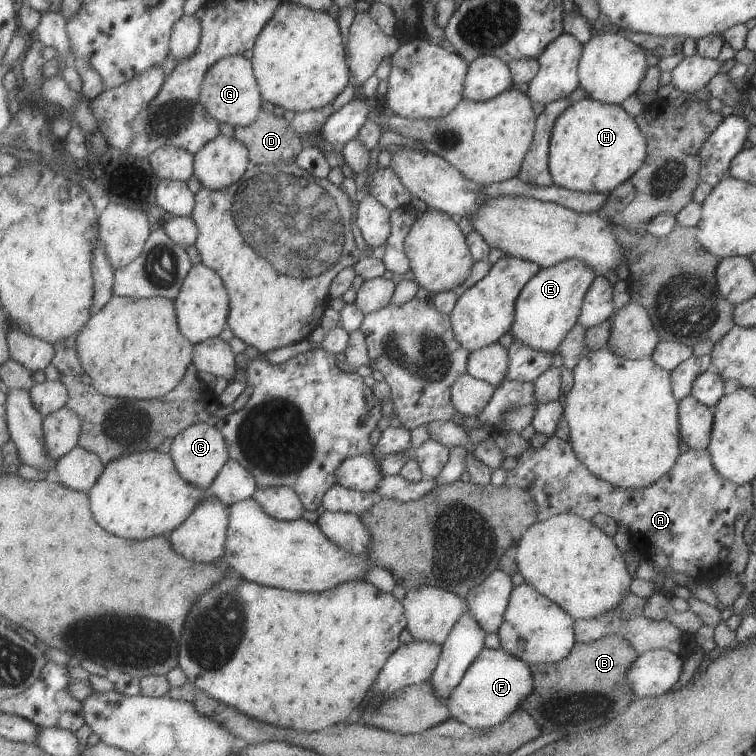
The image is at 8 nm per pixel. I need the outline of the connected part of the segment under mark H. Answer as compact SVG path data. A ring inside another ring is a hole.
M583 98L565 107L554 120L549 139L548 169L558 187L577 192L610 192L625 182L646 155L646 140L634 117L619 104Z

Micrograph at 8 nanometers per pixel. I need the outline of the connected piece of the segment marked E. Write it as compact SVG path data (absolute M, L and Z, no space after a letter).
M565 259L561 260L561 262L556 262L553 266L540 268L524 284L523 290L516 299L514 322L510 328L513 340L517 339L519 342L543 352L555 352L557 345L563 340L565 334L577 323L583 297L595 277L596 272L588 264L582 263L582 260L579 259Z

